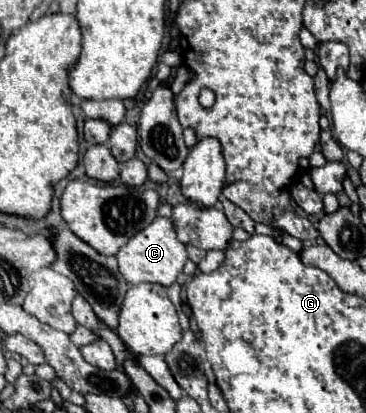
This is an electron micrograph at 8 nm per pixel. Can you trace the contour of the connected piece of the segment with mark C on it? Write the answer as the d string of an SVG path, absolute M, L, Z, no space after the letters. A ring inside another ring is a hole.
M158 217L154 219L148 227L144 227L142 231L138 231L116 255L118 259L118 267L122 277L128 283L160 283L164 287L172 285L178 277L178 273L184 269L186 261L188 261L188 253L186 253L186 245L178 241L176 233L174 233L174 223L168 217Z

